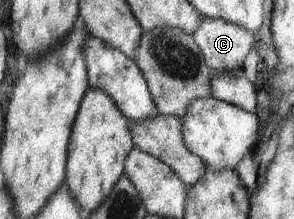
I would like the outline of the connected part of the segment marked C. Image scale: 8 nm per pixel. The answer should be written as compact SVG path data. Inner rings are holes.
M200 16L199 27L191 35L210 70L242 69L244 57L255 42L254 37L236 24Z

